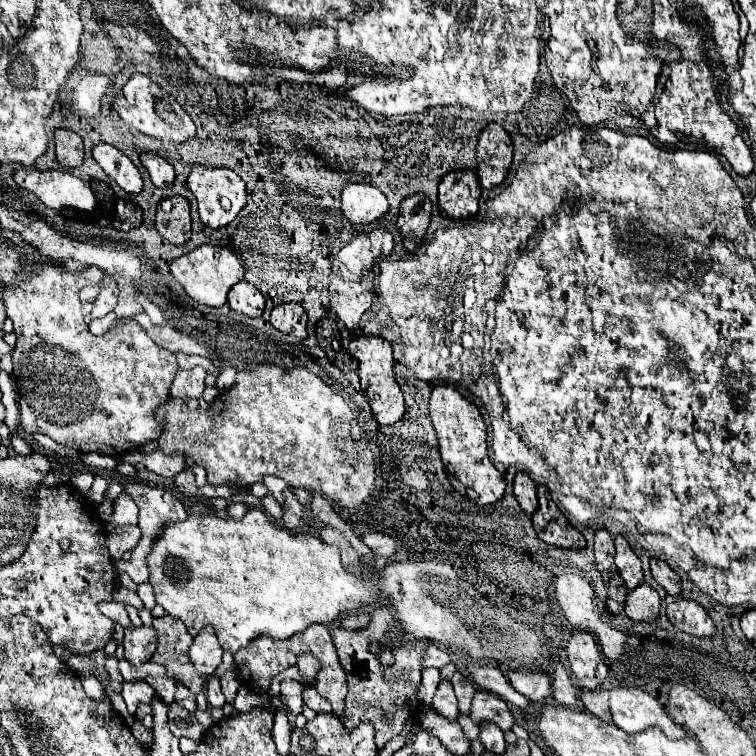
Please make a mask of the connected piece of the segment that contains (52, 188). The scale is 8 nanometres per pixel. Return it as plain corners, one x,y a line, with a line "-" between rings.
18,169
14,173
14,181
20,187
32,191
46,207
57,213
66,207
92,212
97,203
90,185
68,171

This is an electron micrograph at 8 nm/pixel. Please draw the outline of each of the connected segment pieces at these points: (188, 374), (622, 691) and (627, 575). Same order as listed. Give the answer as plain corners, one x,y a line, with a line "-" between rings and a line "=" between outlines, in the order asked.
194,367
190,371
178,371
172,387
170,387
170,395
176,397
200,397
204,391
204,379
206,379
206,371
202,367
=
640,687
610,689
612,723
626,733
638,733
648,727
660,727
670,739
682,739
682,727
676,725
664,707
=
616,535
614,539
616,543
616,555
614,555
614,563
626,583
628,589
634,589
642,583
642,567
640,567
640,559
636,557
636,553
630,549
628,541
622,535

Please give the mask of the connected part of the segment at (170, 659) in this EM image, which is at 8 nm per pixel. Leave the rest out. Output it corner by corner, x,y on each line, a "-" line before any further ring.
170,615
158,617
152,621
152,627
158,633
158,647
152,661
162,663
170,677
180,679
192,693
202,693
204,677
194,671
186,651
192,645
192,635
188,633
186,625

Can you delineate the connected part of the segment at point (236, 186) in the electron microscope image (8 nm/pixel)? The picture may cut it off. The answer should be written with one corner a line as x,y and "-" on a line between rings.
192,165
188,179
188,189
194,193
198,201
198,213
200,221
212,229
224,227
232,223
232,219
238,215
238,211
246,205
246,185
244,181
226,167
204,167
204,165

